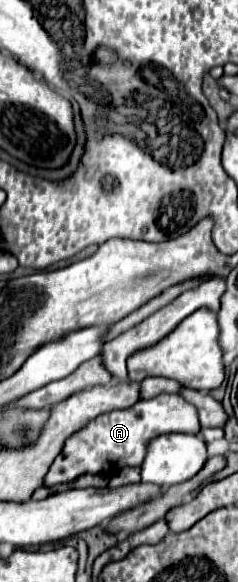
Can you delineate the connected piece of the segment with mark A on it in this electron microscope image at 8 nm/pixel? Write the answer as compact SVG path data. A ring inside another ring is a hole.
M160 394L150 400L140 400L126 410L106 412L90 420L66 440L62 452L56 456L48 474L44 476L44 486L72 482L84 474L108 474L110 468L112 474L116 474L124 466L140 466L148 440L166 432L200 432L196 408L192 408L180 394Z

